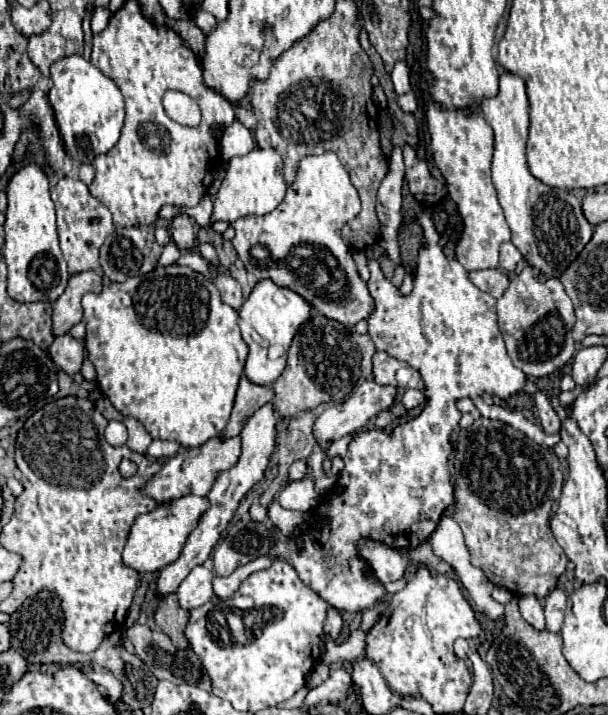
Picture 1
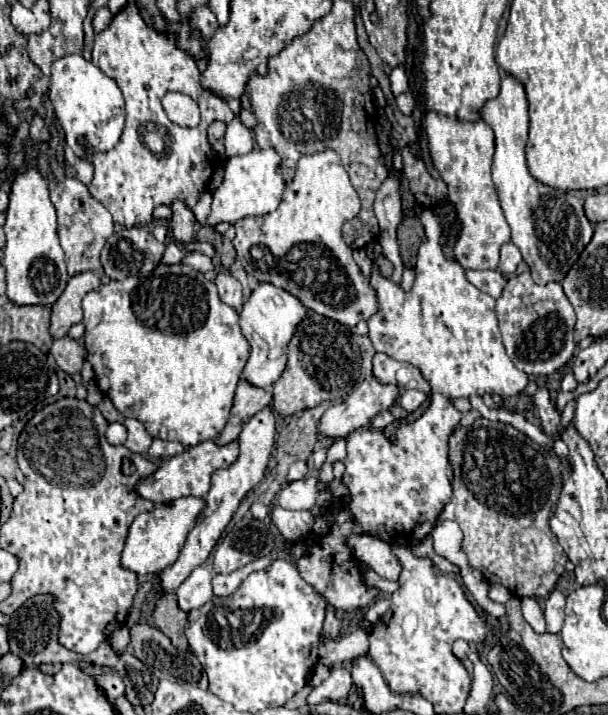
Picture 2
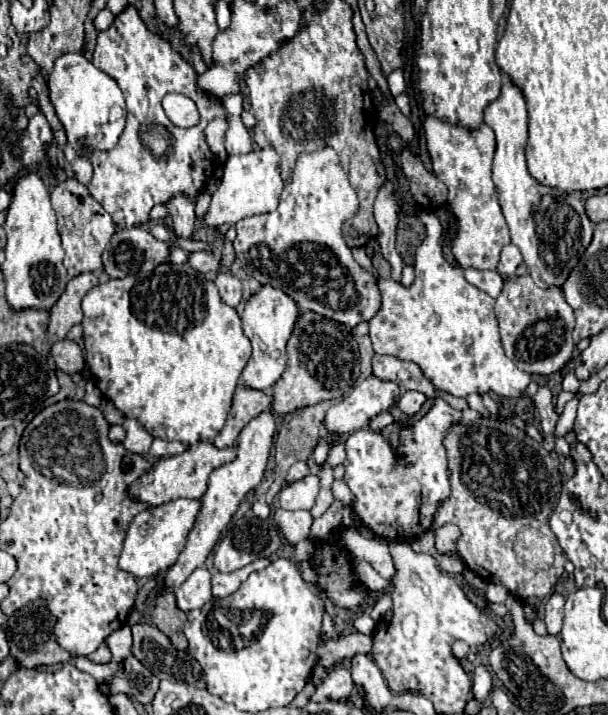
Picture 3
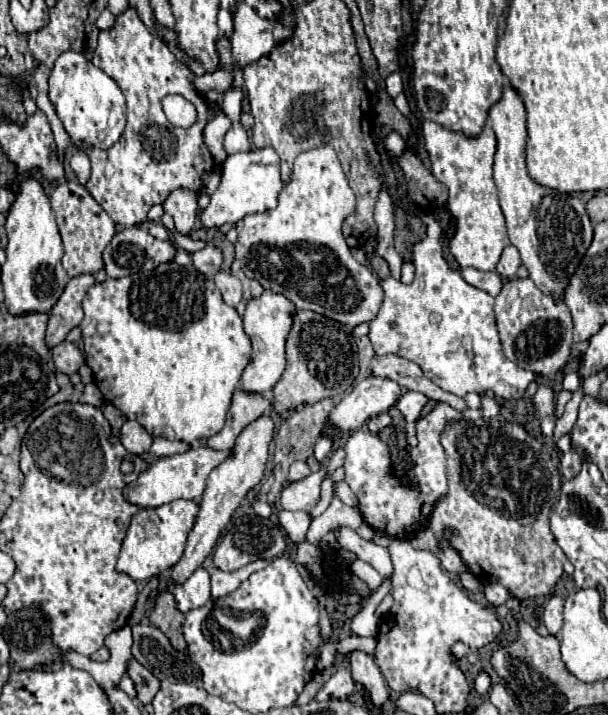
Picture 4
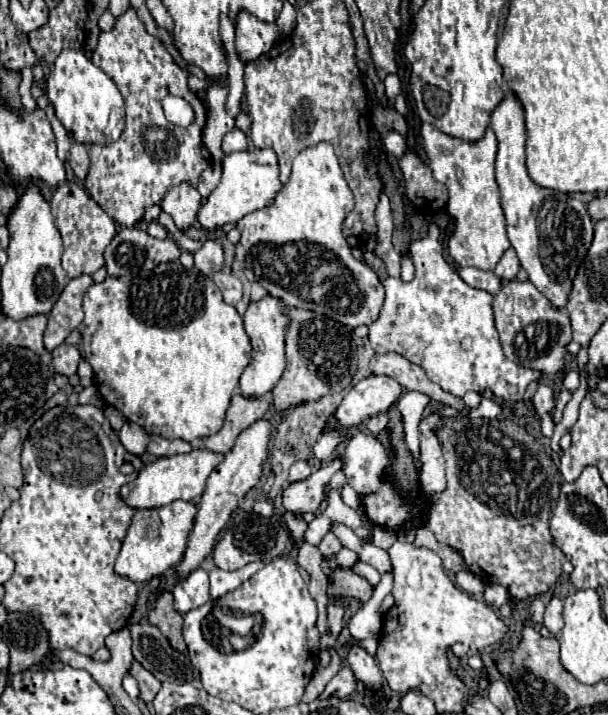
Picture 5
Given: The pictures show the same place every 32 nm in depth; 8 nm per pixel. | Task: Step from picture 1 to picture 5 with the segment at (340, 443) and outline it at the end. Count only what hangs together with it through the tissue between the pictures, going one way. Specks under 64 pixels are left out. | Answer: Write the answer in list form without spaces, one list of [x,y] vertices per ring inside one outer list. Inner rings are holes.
[[[340,458],[332,460],[330,464],[322,466],[318,472],[310,474],[306,480],[300,482],[292,482],[288,484],[288,488],[282,494],[282,504],[288,512],[316,512],[320,510],[322,502],[326,500],[326,492],[324,486],[330,482],[330,478],[342,468]]]

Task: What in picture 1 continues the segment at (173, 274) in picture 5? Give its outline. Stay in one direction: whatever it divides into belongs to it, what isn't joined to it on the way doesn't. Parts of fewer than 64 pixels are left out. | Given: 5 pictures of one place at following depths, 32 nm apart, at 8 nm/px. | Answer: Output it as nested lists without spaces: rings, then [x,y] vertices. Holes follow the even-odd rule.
[[[178,264],[158,266],[146,276],[134,276],[134,278],[128,278],[126,282],[112,282],[108,286],[104,286],[100,294],[94,294],[94,292],[84,294],[82,308],[84,308],[84,322],[86,322],[86,338],[84,338],[86,340],[86,352],[88,352],[88,360],[96,368],[98,388],[104,396],[110,398],[110,402],[114,404],[114,408],[122,416],[130,416],[130,418],[140,420],[152,438],[174,440],[174,442],[180,442],[184,448],[196,448],[196,446],[204,444],[206,440],[222,434],[222,430],[230,418],[238,380],[240,380],[244,364],[246,364],[248,344],[244,342],[240,328],[238,328],[238,312],[220,300],[218,288],[212,280],[206,280],[200,272],[194,272],[188,266],[178,266]]]

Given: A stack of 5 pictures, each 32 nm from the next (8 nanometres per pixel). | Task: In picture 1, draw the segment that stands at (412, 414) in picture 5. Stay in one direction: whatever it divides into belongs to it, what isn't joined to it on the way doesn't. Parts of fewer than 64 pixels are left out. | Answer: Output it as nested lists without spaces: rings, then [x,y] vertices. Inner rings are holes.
[[[406,390],[404,396],[402,396],[402,404],[404,404],[406,410],[416,408],[416,406],[418,406],[420,402],[424,402],[424,400],[426,400],[426,396],[424,396],[424,392],[420,392],[420,390]]]

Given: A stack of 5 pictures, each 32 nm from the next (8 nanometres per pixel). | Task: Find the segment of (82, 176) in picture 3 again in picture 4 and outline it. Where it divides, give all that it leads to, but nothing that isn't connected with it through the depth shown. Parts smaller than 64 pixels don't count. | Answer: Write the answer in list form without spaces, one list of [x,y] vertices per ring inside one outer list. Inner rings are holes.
[[[74,146],[74,152],[70,156],[70,166],[72,166],[72,170],[78,176],[78,182],[86,184],[86,180],[90,176],[90,160],[88,160],[88,154],[82,148]]]

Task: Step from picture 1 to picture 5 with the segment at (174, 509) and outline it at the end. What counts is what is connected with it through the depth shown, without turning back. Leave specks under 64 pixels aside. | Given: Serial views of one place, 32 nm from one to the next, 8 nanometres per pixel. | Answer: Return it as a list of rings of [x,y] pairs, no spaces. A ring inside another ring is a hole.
[[[176,500],[160,510],[138,510],[132,518],[128,534],[122,542],[122,550],[118,554],[114,572],[132,582],[148,582],[154,576],[162,576],[168,568],[182,560],[188,534],[192,530],[196,516],[196,504]]]

